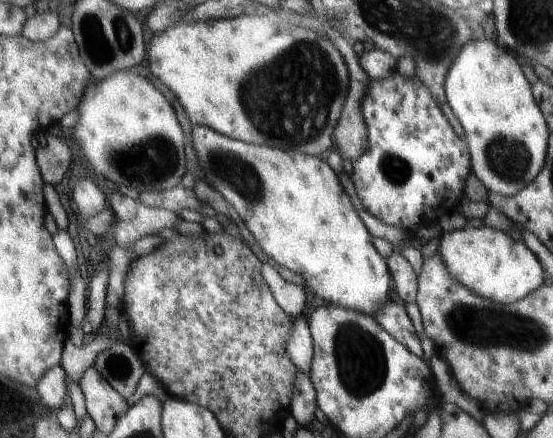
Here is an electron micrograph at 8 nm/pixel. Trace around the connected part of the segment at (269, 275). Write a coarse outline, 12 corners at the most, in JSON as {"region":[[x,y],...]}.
{"region":[[267,263],[268,280],[277,303],[289,316],[305,307],[305,289],[283,280]]}

